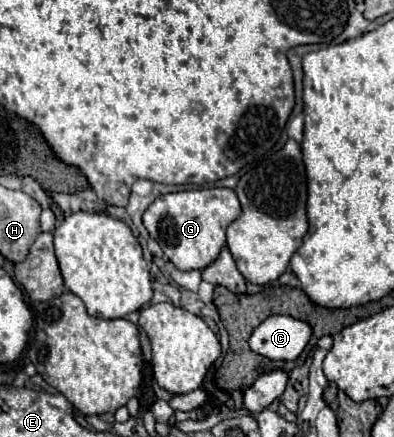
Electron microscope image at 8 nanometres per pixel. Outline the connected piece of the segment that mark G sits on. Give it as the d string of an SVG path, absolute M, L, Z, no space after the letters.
M190 189L158 197L144 213L144 227L154 237L164 255L180 271L206 269L216 261L226 243L226 227L242 213L240 201L232 189Z

